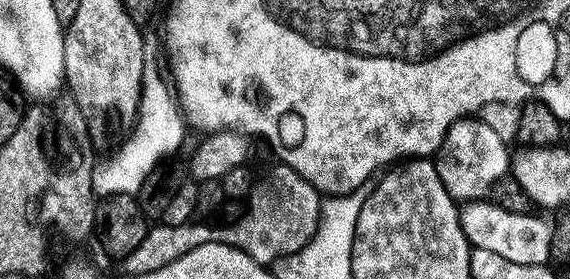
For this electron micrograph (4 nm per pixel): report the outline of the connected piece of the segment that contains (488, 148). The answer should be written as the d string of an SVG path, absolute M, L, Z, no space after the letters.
M478 120L457 122L449 130L443 151L439 153L436 165L447 197L455 202L483 201L494 186L511 173L511 151L506 151L507 141L495 127L481 126Z

